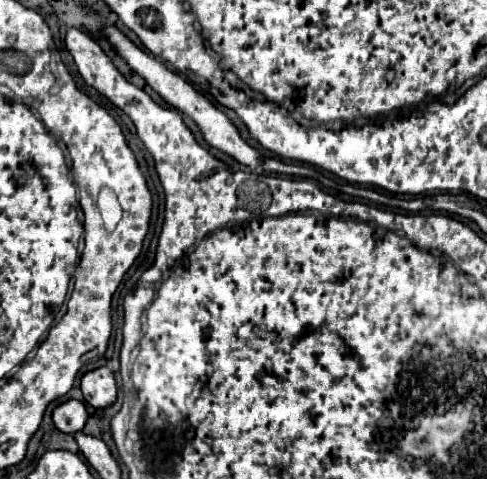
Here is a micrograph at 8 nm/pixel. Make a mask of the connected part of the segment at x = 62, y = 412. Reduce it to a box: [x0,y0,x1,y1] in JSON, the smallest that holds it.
[52,400,86,434]

